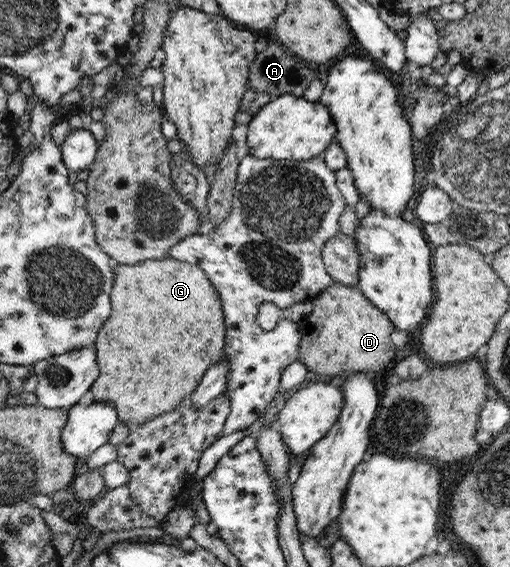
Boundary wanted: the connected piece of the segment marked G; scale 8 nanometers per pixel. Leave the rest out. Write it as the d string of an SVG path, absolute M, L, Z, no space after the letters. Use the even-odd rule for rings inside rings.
M166 257L134 265L119 264L116 272L112 291L114 315L102 329L98 341L102 377L93 385L92 390L95 402L115 403L121 421L131 429L171 412L188 400L191 393L199 387L204 373L225 357L228 327L219 292L198 265Z

